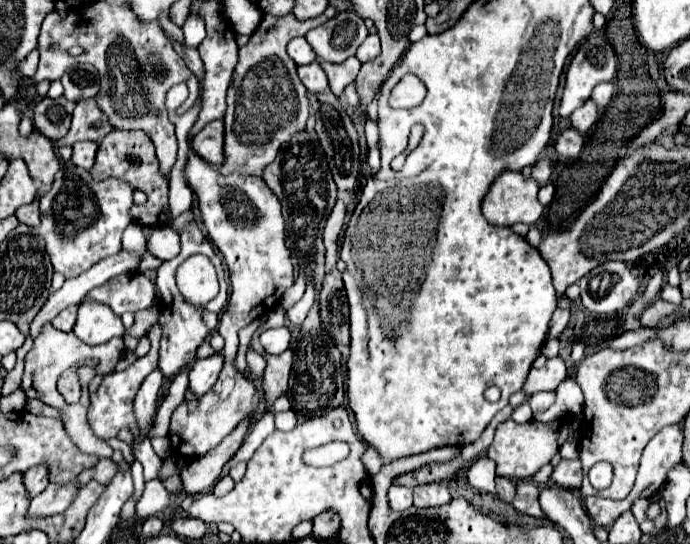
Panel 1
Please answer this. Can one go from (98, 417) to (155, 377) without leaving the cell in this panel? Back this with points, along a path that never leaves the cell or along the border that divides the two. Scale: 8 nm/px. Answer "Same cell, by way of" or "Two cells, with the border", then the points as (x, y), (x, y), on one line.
Two cells, with the border (140, 439), (140, 427), (134, 412), (134, 400), (142, 380), (151, 371), (159, 368)

